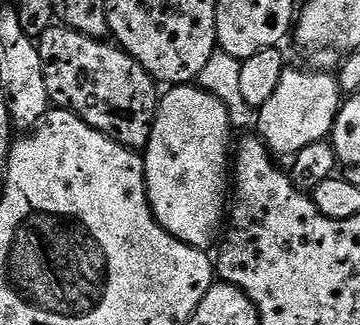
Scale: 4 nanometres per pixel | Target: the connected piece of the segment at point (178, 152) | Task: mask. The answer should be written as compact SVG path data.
M195 83L177 85L168 88L166 92L162 94L151 138L142 154L147 198L157 223L161 223L161 227L169 231L169 235L181 239L181 243L194 249L211 251L220 240L221 230L225 225L225 210L229 205L229 154L233 149L233 126L229 111L225 103L221 103L221 99L217 99L212 93L206 93Z

